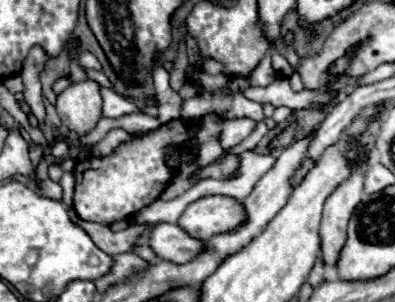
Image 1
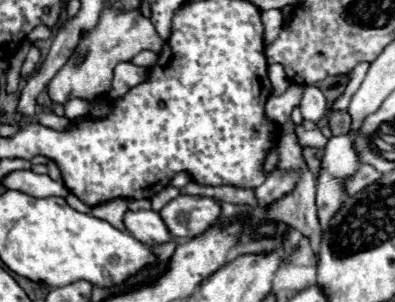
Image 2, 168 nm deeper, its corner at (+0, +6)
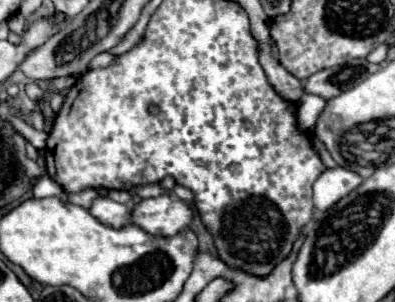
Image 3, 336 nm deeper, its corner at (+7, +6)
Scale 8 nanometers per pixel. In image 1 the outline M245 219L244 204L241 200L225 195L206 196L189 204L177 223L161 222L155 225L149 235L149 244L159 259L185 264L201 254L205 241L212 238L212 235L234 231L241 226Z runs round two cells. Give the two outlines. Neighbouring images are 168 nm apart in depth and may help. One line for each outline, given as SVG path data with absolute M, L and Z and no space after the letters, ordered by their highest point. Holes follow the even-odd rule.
M210 195L189 204L177 223L193 238L207 241L212 235L236 230L245 219L241 200L225 195Z
M161 222L149 235L149 244L157 257L167 262L185 264L201 254L205 241L185 233L178 223Z

